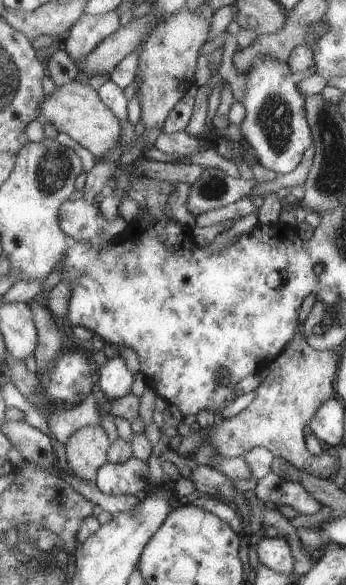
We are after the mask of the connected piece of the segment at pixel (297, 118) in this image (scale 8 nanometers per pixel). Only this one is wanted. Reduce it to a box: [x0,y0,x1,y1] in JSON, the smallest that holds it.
[240,56,312,174]

